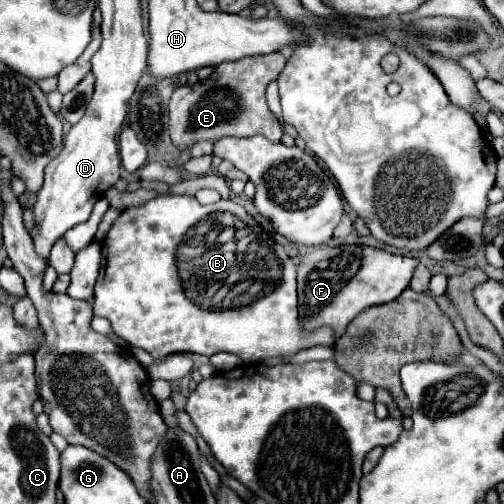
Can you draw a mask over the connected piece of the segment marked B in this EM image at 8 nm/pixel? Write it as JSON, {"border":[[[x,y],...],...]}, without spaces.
{"border":[[[160,195],[140,207],[132,207],[120,213],[112,229],[108,231],[104,243],[104,269],[102,269],[102,279],[96,281],[94,287],[94,315],[104,317],[112,323],[112,331],[128,341],[134,347],[140,347],[148,351],[154,359],[164,359],[166,355],[172,353],[198,353],[198,355],[214,355],[220,351],[234,353],[238,355],[244,363],[260,363],[268,357],[280,357],[280,355],[292,355],[300,349],[314,347],[314,345],[334,345],[334,333],[332,329],[316,329],[314,333],[304,333],[300,331],[298,325],[298,299],[296,299],[296,265],[292,259],[286,255],[284,247],[278,245],[246,211],[242,205],[234,201],[220,199],[218,203],[212,205],[200,205],[194,197],[188,195]]]}

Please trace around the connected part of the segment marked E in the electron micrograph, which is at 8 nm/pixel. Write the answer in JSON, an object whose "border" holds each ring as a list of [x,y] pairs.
{"border":[[[282,53],[244,57],[232,63],[220,63],[206,81],[198,81],[192,87],[178,87],[168,105],[172,143],[178,149],[186,149],[202,139],[218,141],[226,135],[252,137],[258,133],[278,143],[282,137],[282,125],[266,105],[266,87],[280,75],[284,65],[286,59]]]}

